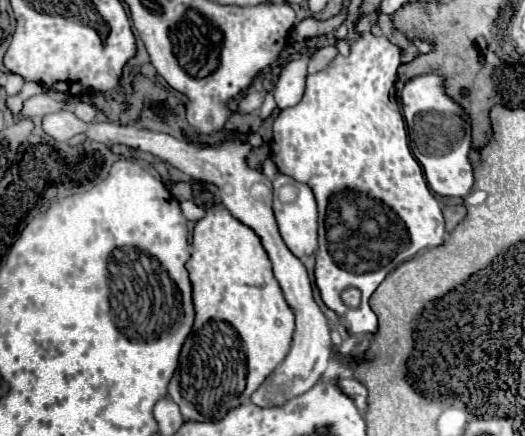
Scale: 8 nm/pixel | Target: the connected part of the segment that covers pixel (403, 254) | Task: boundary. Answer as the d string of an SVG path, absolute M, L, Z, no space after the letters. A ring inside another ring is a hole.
M361 17L357 23L355 23L355 29L359 31L359 37L353 41L351 45L351 53L349 57L343 57L343 55L337 55L331 65L315 75L309 75L307 77L307 89L305 89L305 95L301 99L301 103L297 103L295 107L289 107L289 109L283 109L275 123L273 123L273 147L271 147L271 155L273 155L273 161L277 165L277 169L289 177L293 177L295 181L299 183L305 183L313 189L315 193L315 199L317 199L317 207L319 207L319 249L317 249L317 263L315 263L315 283L321 291L321 297L325 301L327 307L331 307L335 313L339 315L347 315L351 327L349 331L357 337L357 345L361 345L371 333L377 331L377 315L371 311L369 307L369 297L371 293L377 289L377 285L397 267L401 265L403 261L415 257L421 249L427 249L427 247L437 247L443 243L445 239L445 221L443 221L443 213L441 213L441 207L439 207L439 201L435 199L435 195L429 191L427 187L427 181L423 177L423 171L419 167L419 163L415 161L415 157L411 155L411 149L409 149L409 139L407 139L407 127L405 127L405 119L401 115L401 105L395 97L395 79L397 79L397 67L401 65L401 51L399 47L391 45L387 37L375 37L371 33L371 25L373 25L375 17ZM345 287L357 287L361 291L361 305L357 309L353 307L347 307L343 305L341 301L341 293Z

